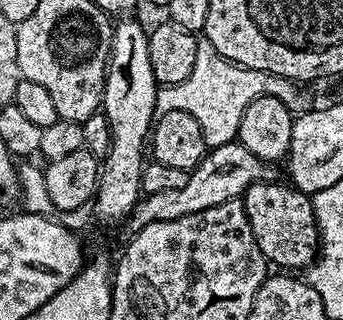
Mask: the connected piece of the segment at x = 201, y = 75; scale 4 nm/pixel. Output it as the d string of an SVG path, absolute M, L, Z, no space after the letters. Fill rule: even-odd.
M204 36L198 37L196 61L192 74L184 82L159 87L154 100L154 112L157 117L169 111L182 110L192 114L199 122L207 149L233 143L239 132L240 118L244 110L260 95L280 98L284 106L288 106L291 115L311 113L317 108L318 100L307 85L268 74L267 71L242 68L226 59L212 46Z

